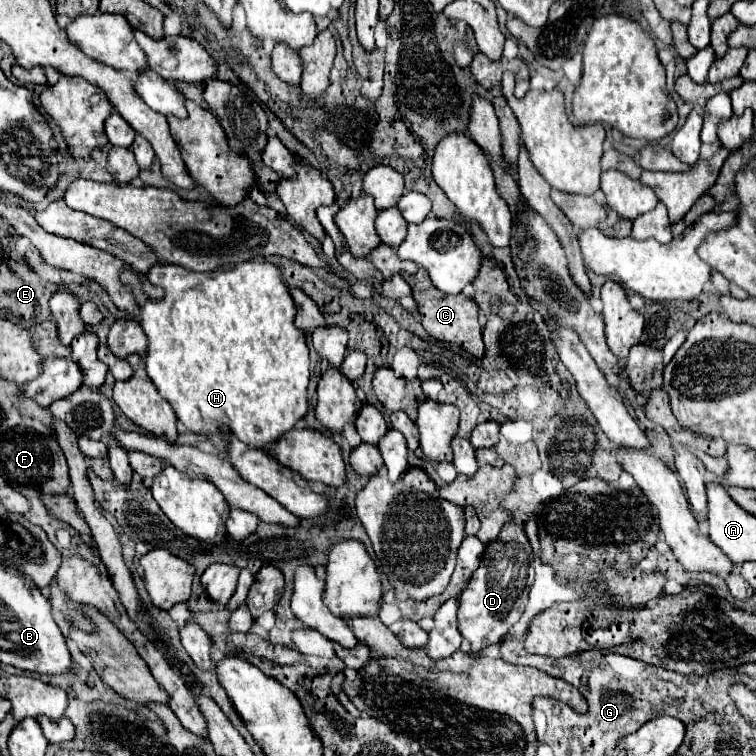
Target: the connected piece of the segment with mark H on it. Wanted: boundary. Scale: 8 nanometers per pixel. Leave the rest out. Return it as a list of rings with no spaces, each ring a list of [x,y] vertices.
[[[246,261],[204,273],[156,265],[150,271],[150,283],[164,289],[164,297],[158,301],[148,299],[141,277],[130,267],[120,271],[120,283],[132,291],[140,307],[138,321],[148,335],[148,351],[144,355],[146,373],[158,385],[158,393],[174,407],[176,417],[186,429],[218,441],[218,427],[226,425],[250,447],[262,449],[306,415],[306,387],[310,381],[308,345],[306,335],[294,327],[296,305],[278,265],[270,261]]]

